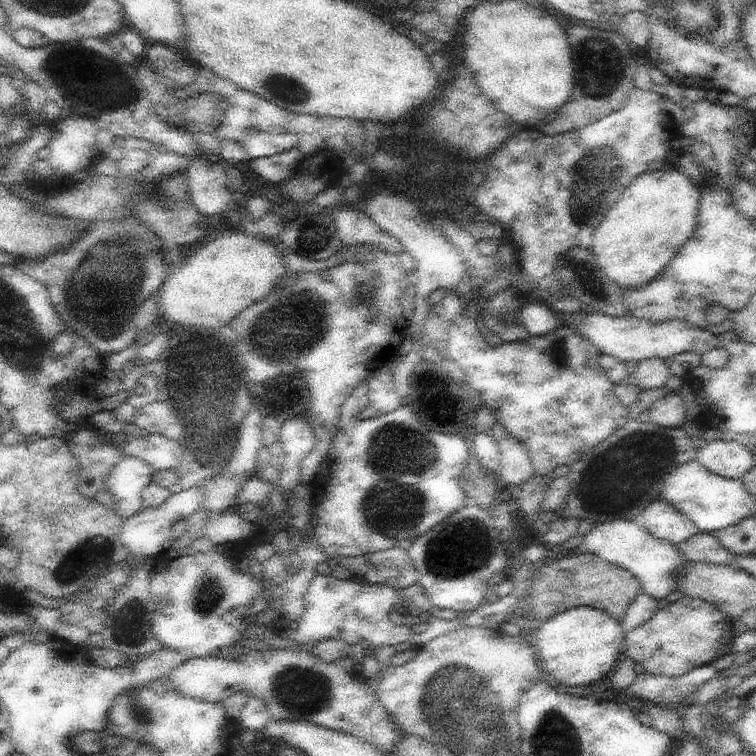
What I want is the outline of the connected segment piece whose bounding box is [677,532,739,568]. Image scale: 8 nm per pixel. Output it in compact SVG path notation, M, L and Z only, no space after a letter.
M697 532L695 536L691 536L685 544L677 548L689 562L695 562L695 564L715 564L715 566L739 568L737 556L731 550L727 550L717 540L717 536L709 532Z

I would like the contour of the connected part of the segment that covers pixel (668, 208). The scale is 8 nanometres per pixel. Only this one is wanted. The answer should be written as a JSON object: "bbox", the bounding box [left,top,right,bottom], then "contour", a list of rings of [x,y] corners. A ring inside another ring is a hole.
{"bbox":[591,168,701,288],"contour":[[[679,168],[635,176],[595,230],[591,248],[595,264],[621,288],[643,288],[653,282],[697,232],[701,188]]]}

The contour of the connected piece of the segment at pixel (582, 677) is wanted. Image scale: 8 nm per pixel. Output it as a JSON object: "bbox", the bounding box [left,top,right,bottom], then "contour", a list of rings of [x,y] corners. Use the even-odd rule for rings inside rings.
{"bbox":[531,606,625,686],"contour":[[[591,606],[565,610],[549,618],[531,638],[537,650],[537,660],[545,674],[551,674],[565,686],[585,686],[601,680],[623,658],[625,632],[609,612]]]}

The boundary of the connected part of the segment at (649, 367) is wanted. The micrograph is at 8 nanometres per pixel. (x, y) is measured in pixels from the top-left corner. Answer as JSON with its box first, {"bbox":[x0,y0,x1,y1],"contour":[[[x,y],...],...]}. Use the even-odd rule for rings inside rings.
{"bbox":[623,360,673,392],"contour":[[[643,360],[639,362],[637,370],[633,374],[629,374],[623,384],[631,384],[635,388],[639,388],[641,392],[647,390],[659,390],[667,384],[667,380],[673,376],[673,372],[669,370],[665,360]]]}

